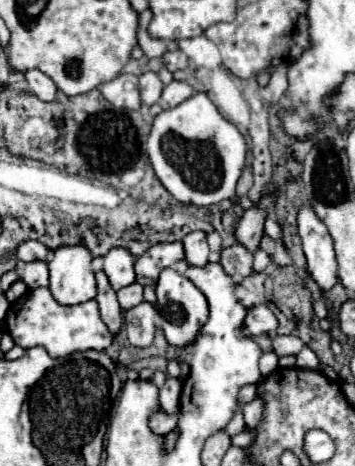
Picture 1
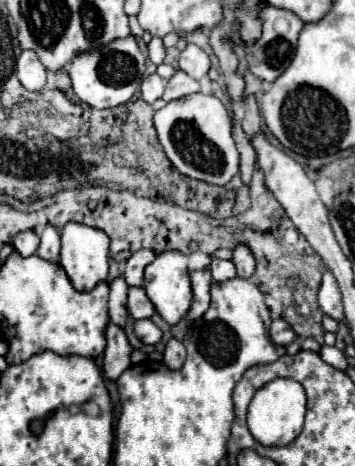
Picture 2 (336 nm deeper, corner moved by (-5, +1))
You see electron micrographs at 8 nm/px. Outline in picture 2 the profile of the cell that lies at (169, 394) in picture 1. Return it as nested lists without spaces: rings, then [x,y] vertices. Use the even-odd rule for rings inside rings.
[[[169,340],[167,346],[165,346],[165,352],[163,352],[163,364],[169,368],[169,370],[181,370],[185,362],[185,346],[183,342],[179,340]]]

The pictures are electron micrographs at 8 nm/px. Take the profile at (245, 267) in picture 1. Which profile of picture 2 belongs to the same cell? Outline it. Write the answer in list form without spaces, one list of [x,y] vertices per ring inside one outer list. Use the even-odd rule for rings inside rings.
[[[213,258],[213,262],[209,264],[209,268],[211,268],[211,274],[213,274],[213,280],[215,282],[225,282],[225,280],[231,280],[231,278],[237,276],[235,264],[231,260]]]

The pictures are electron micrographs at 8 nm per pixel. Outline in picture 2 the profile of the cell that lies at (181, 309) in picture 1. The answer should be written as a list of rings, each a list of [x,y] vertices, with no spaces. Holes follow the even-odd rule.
[[[161,252],[157,258],[147,266],[145,270],[145,292],[149,300],[153,302],[155,310],[161,314],[165,322],[171,326],[177,324],[191,308],[193,302],[193,290],[191,290],[191,280],[189,280],[189,270],[187,270],[187,256],[179,252]]]

